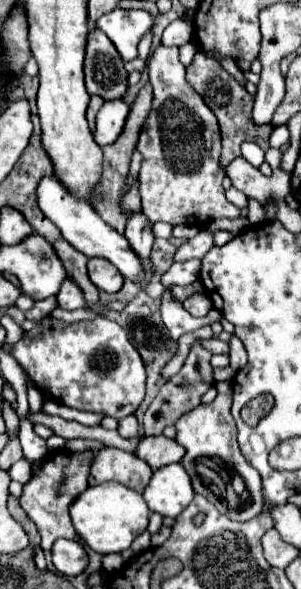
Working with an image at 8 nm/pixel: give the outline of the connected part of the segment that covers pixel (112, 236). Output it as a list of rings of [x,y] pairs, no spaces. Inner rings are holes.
[[[54,175],[44,177],[40,181],[40,185],[38,185],[38,205],[40,205],[42,213],[46,217],[50,217],[50,221],[54,221],[54,225],[62,231],[64,239],[72,247],[76,247],[80,253],[84,253],[86,257],[102,257],[102,259],[112,261],[120,269],[124,279],[130,279],[138,285],[146,279],[142,259],[134,257],[134,253],[130,253],[130,243],[126,241],[126,237],[122,233],[118,233],[116,229],[110,229],[110,225],[106,225],[102,221],[102,217],[98,217],[98,213],[94,213],[90,203],[80,201],[76,197],[70,197],[70,193],[62,187],[62,183]],[[132,271],[134,271],[134,279],[132,279]]]

